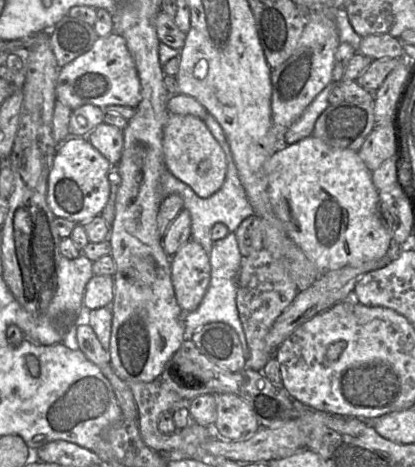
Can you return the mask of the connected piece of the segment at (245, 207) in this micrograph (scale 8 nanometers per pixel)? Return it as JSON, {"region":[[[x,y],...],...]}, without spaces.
{"region":[[[209,112],[204,122],[206,123],[214,138],[221,145],[227,160],[227,175],[222,187],[212,196],[207,198],[201,198],[194,192],[194,190],[189,185],[179,180],[167,168],[165,168],[160,177],[159,195],[161,199],[166,198],[170,194],[178,194],[182,197],[184,201],[184,208],[186,208],[191,215],[192,239],[197,241],[210,255],[212,245],[214,243],[211,238],[211,230],[216,223],[225,224],[228,227],[229,231],[234,233],[241,224],[241,222],[247,217],[255,215],[255,212],[247,198],[246,191],[240,181],[229,142],[221,125]]]}

